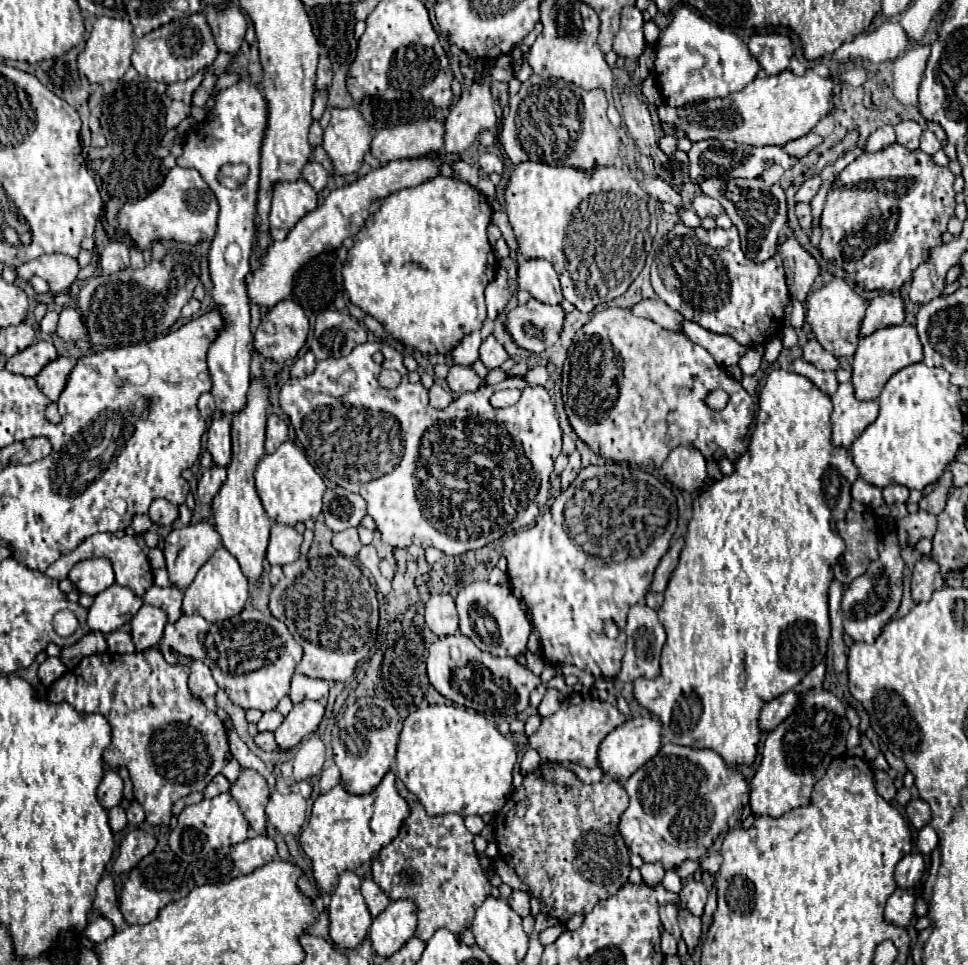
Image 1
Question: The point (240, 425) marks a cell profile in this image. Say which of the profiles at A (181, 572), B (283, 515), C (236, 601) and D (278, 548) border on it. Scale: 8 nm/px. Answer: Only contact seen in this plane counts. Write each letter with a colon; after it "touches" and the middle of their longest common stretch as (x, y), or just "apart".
A: touches (217, 532)
B: touches (257, 490)
C: touches (237, 563)
D: touches (268, 545)

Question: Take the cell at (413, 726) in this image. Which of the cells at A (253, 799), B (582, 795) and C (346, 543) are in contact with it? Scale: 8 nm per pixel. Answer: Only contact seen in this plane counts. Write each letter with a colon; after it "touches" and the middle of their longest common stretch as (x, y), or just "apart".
A: apart
B: touches (504, 803)
C: apart

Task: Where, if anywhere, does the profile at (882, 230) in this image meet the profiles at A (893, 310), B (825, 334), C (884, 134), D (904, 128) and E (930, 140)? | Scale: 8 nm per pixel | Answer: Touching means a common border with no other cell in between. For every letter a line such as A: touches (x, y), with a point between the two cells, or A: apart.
A: touches (891, 292)
B: touches (850, 282)
C: touches (881, 148)
D: touches (906, 147)
E: touches (925, 152)

